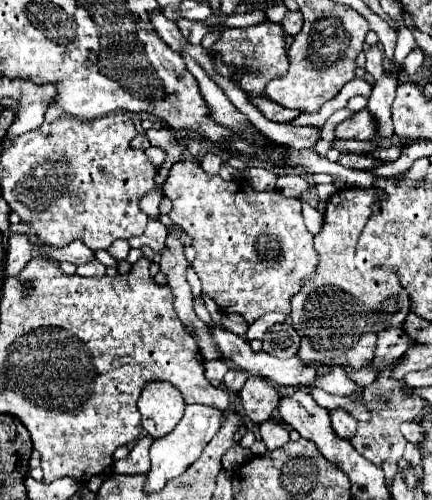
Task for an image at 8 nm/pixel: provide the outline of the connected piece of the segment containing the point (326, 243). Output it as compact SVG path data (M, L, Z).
M346 187L338 189L324 209L324 225L320 233L314 237L316 251L320 255L320 265L314 277L304 279L300 291L292 297L292 313L290 319L294 323L296 333L300 335L300 357L304 361L320 361L328 365L352 365L352 367L364 367L364 363L370 363L374 357L374 347L378 339L378 331L396 325L402 327L406 315L410 313L410 295L398 281L396 271L388 267L374 267L368 273L360 273L354 265L354 249L358 243L358 237L366 225L366 221L372 215L372 207L378 201L384 201L386 193L378 189L358 189L358 187Z

